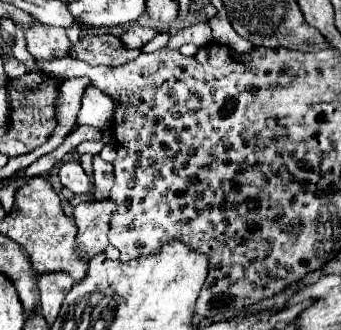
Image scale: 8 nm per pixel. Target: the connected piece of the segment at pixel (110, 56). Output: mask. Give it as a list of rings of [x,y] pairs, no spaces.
[[[103,33],[103,35],[87,35],[79,39],[79,43],[71,49],[69,55],[75,55],[89,65],[117,67],[133,61],[137,55],[141,55],[141,49],[129,49],[119,37],[111,33]]]

